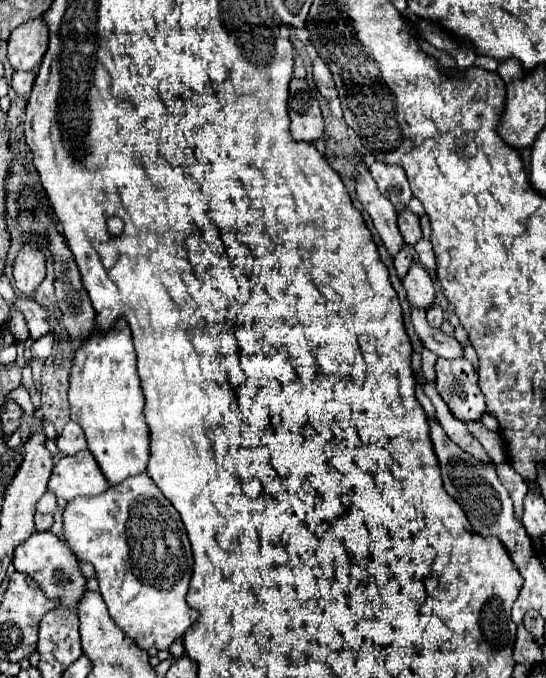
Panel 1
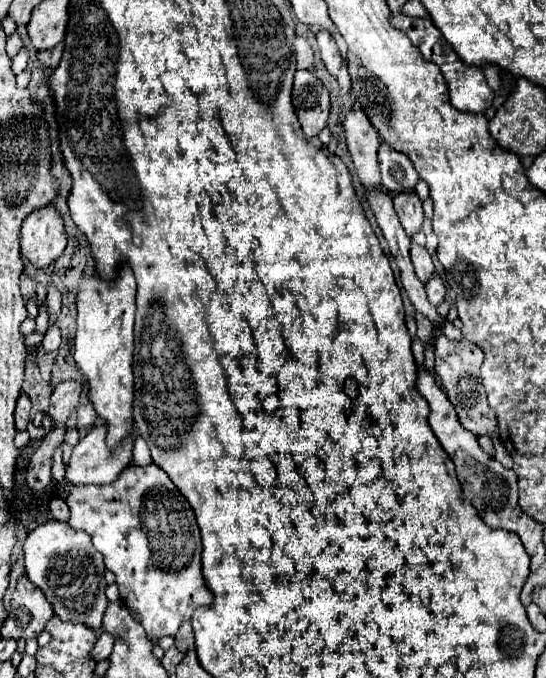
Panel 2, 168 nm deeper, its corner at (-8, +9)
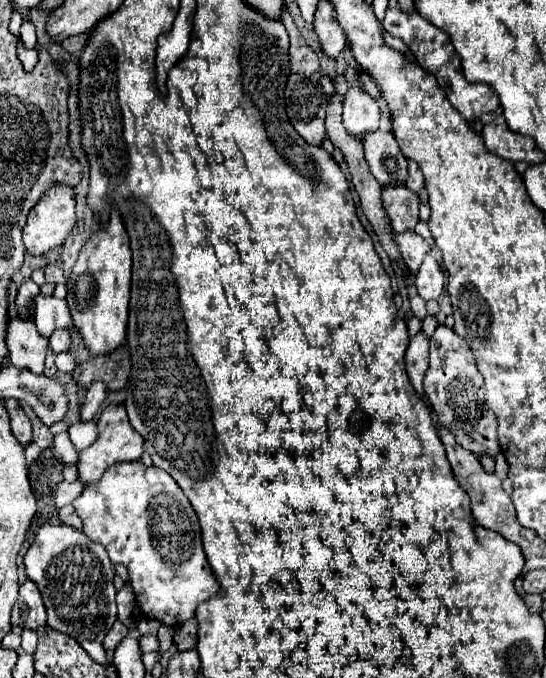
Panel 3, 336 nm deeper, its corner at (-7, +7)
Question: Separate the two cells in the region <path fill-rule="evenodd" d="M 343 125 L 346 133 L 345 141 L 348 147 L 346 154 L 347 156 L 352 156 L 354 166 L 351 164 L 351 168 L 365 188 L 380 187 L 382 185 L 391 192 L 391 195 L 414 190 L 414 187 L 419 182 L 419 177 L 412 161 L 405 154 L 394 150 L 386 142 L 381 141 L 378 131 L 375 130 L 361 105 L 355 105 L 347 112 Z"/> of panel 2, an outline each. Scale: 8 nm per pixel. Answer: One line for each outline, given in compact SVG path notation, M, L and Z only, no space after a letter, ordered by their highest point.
M355 105L344 117L347 156L352 156L351 168L357 174L359 182L365 187L380 187L378 148L380 135L368 119L361 105Z
M381 141L377 160L381 185L388 189L391 195L414 190L419 182L419 177L412 161L405 154L394 150L386 142Z

